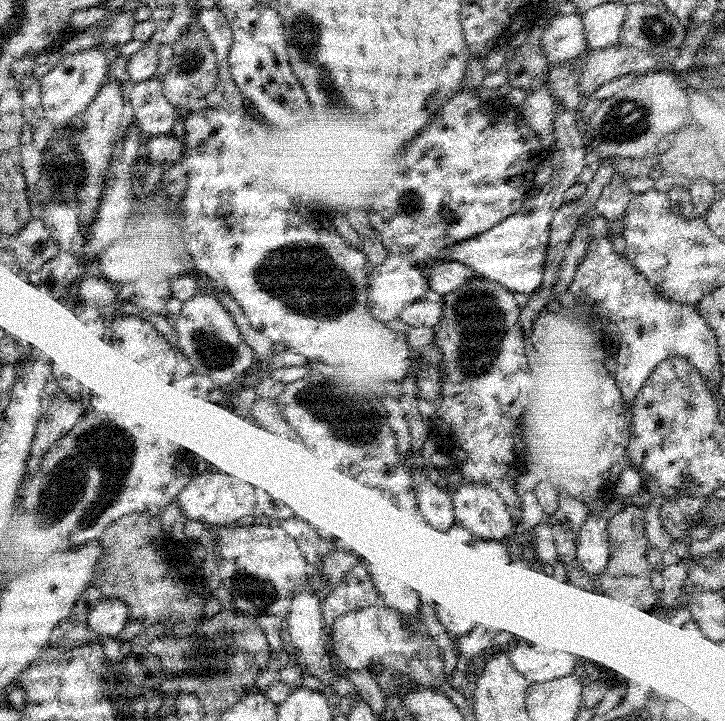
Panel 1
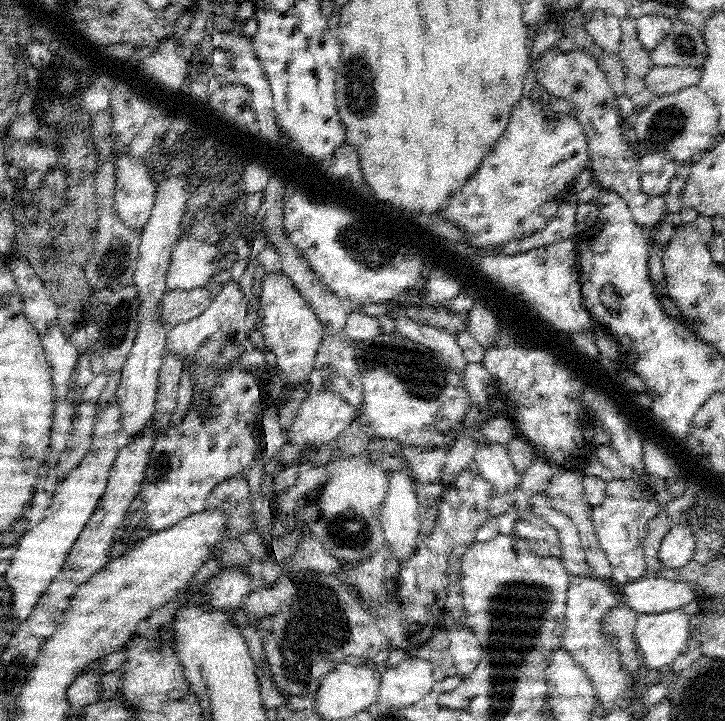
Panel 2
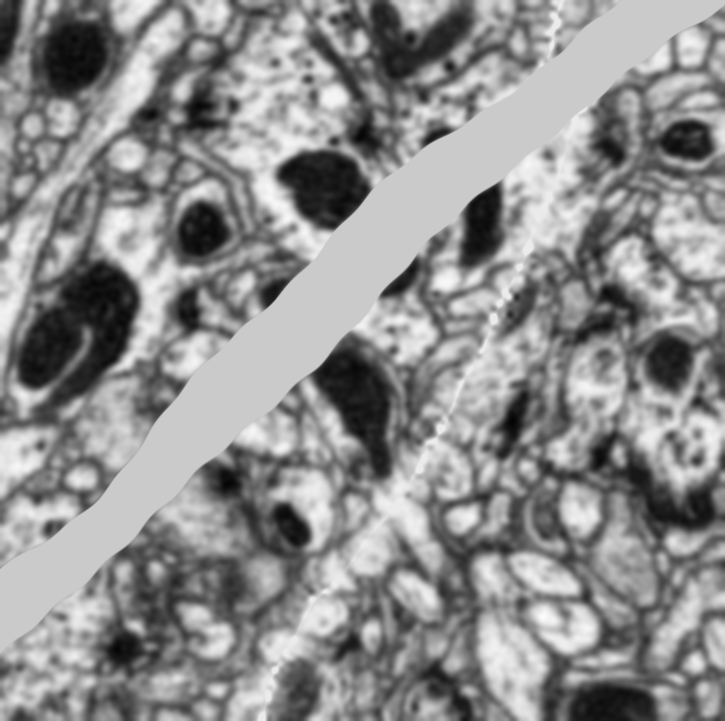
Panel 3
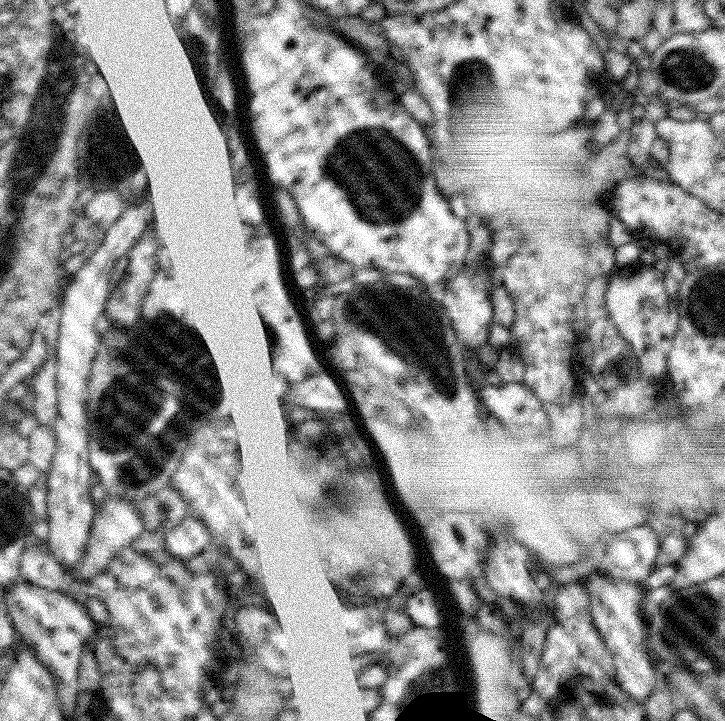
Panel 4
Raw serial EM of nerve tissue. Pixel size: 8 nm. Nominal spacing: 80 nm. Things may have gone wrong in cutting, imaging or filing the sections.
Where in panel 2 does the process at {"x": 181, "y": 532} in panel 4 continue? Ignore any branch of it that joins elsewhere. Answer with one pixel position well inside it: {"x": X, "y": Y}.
{"x": 226, "y": 592}

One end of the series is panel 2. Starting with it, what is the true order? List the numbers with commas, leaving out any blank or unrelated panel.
2, 1, 3, 4

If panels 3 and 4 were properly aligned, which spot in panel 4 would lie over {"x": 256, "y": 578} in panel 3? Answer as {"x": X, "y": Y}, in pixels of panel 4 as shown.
{"x": 378, "y": 544}

